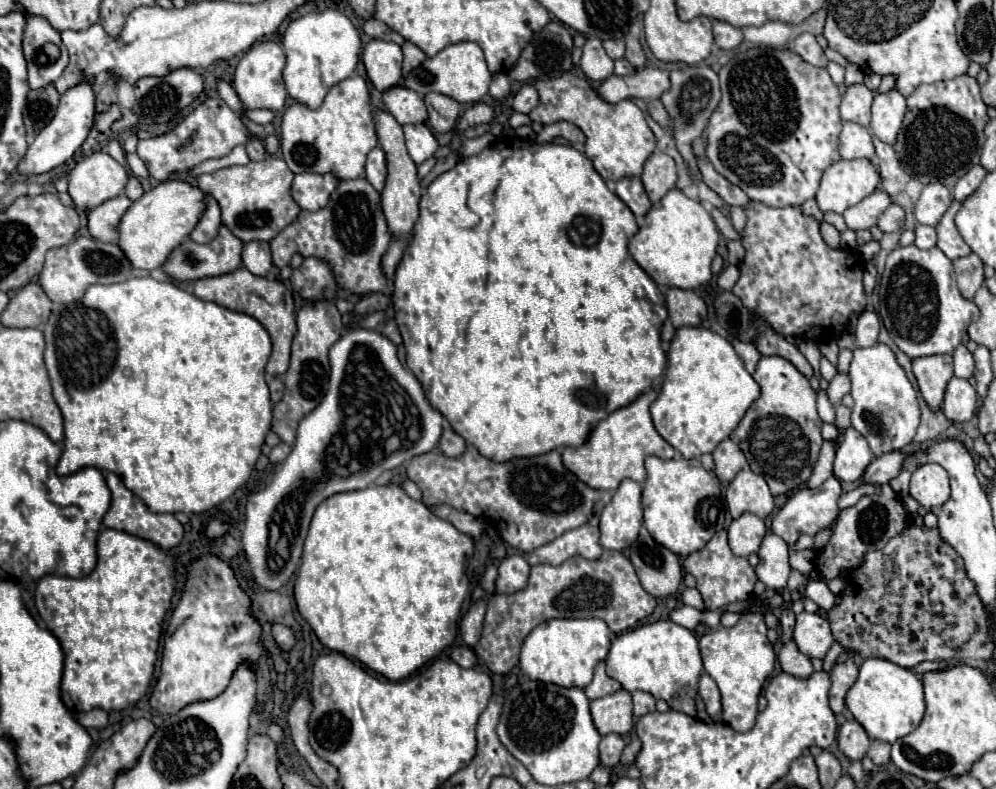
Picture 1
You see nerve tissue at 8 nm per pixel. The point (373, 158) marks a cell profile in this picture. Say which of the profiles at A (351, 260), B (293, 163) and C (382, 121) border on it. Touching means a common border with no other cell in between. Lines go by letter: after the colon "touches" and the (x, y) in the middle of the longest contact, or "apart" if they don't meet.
A: touches (371, 184)
B: touches (365, 159)
C: touches (386, 166)

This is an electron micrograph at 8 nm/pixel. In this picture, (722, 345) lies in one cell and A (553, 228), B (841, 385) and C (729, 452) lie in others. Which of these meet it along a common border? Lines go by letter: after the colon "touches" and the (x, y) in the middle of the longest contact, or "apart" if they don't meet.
A: touches (666, 363)
B: apart
C: touches (719, 443)

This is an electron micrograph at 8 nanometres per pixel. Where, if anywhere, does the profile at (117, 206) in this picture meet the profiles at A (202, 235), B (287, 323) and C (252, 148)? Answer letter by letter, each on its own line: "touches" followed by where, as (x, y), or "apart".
A: apart
B: apart
C: apart

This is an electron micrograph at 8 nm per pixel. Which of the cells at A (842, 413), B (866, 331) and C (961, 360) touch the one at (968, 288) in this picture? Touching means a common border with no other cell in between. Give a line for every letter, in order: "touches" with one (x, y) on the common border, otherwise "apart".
A: apart
B: apart
C: apart

